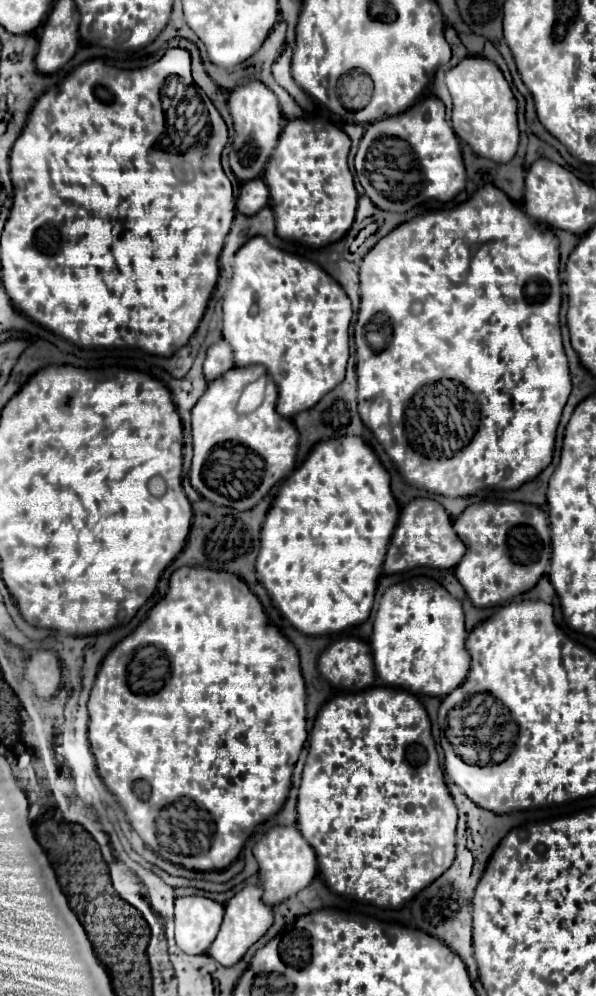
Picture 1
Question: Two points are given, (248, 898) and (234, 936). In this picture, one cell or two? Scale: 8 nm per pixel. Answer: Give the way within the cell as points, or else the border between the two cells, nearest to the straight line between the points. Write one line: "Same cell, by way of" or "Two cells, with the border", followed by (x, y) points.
Same cell, by way of (242, 916)

